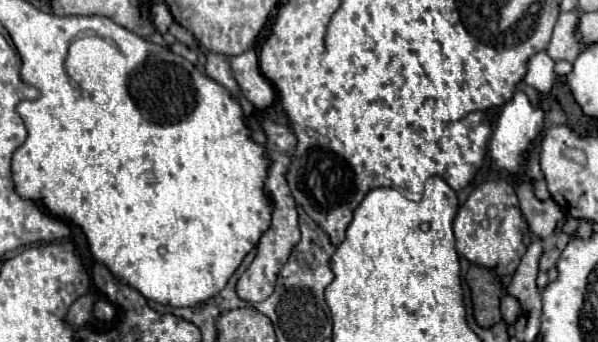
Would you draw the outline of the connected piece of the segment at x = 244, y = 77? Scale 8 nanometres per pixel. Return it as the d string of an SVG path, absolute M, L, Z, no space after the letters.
M254 48L232 56L230 60L232 66L232 74L242 90L242 94L258 108L258 110L266 110L272 106L272 102L276 100L276 90L270 84L270 80L264 78L264 74L258 68L258 54Z

